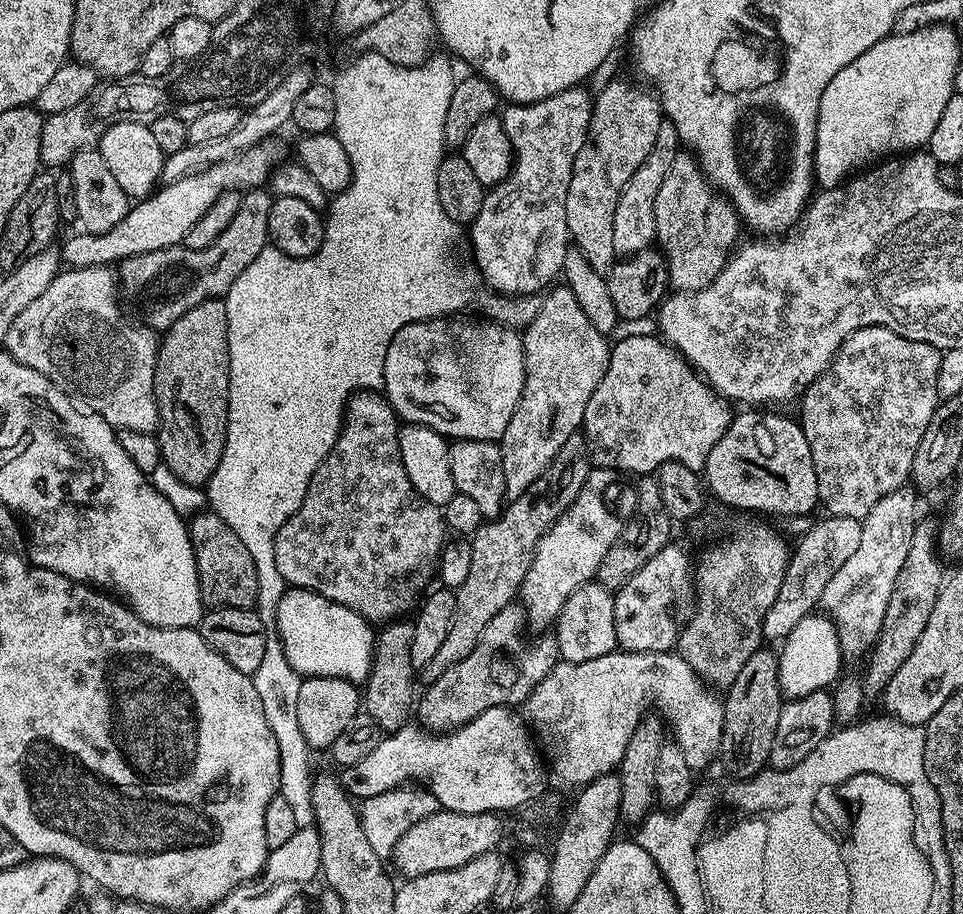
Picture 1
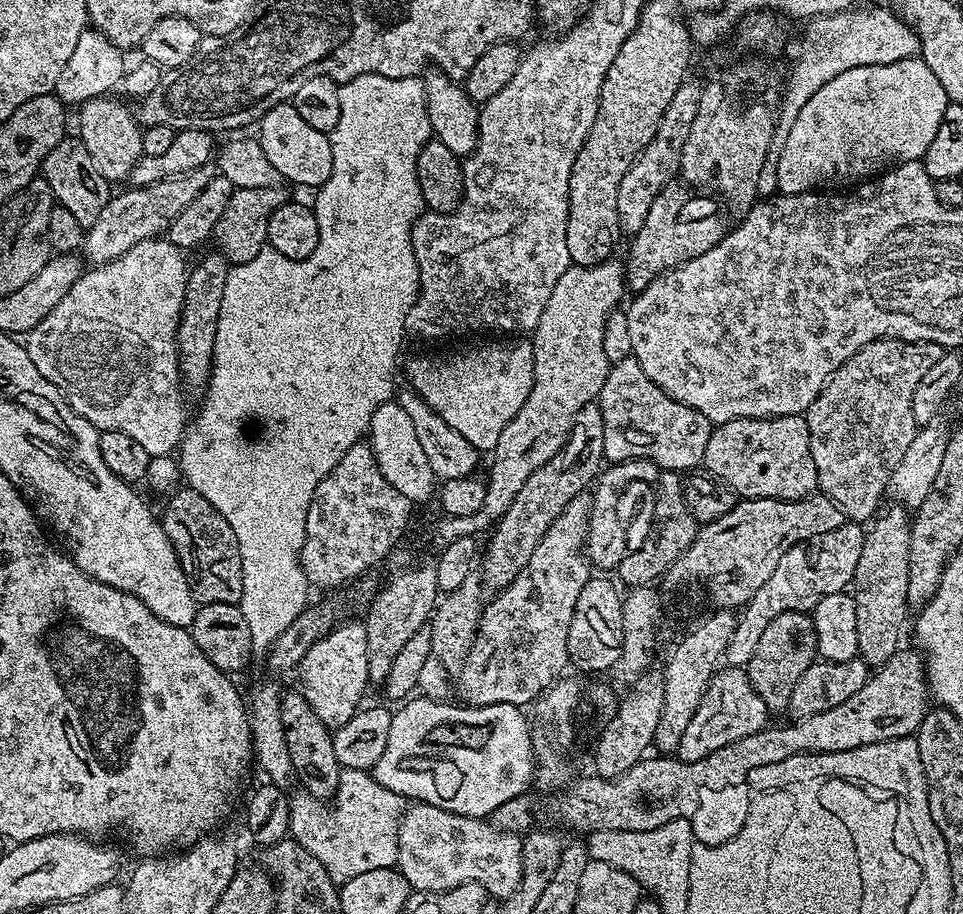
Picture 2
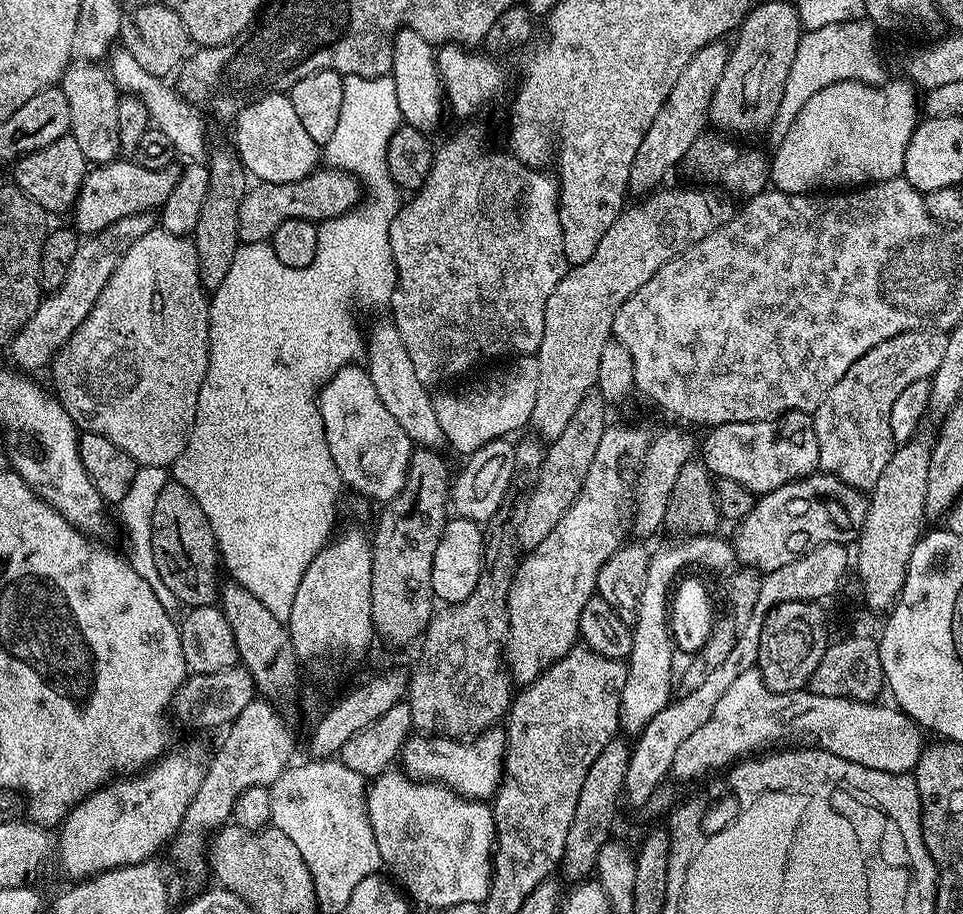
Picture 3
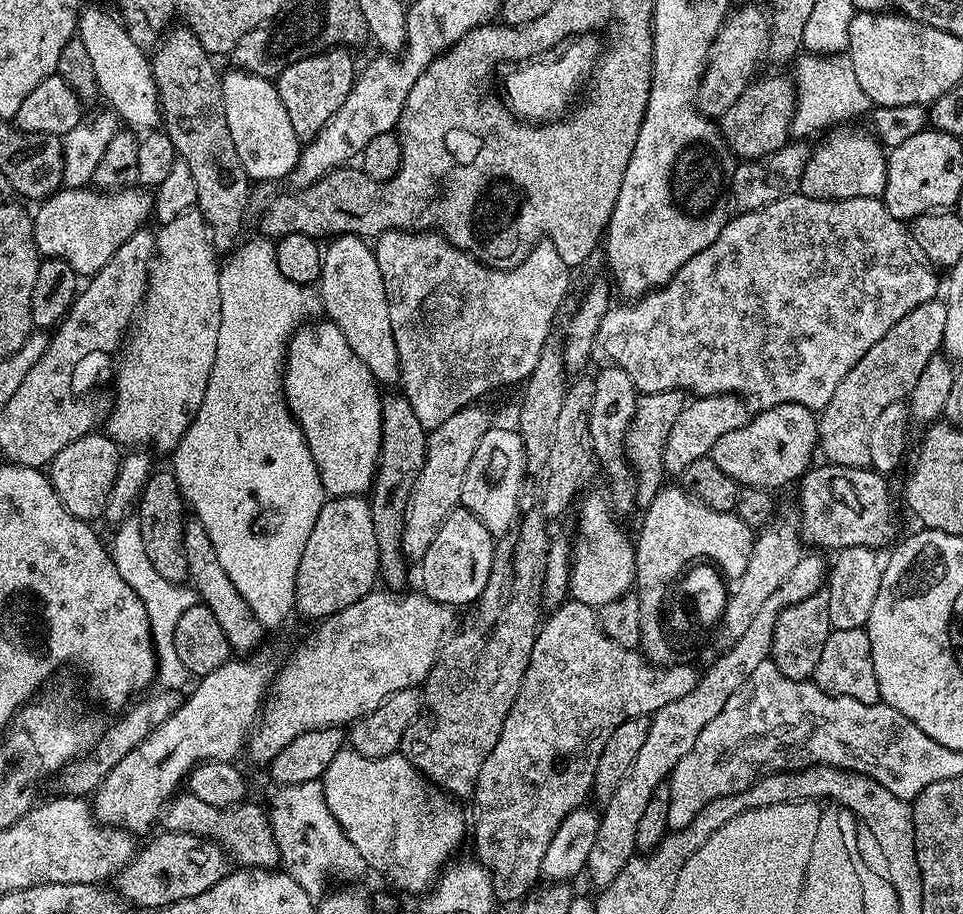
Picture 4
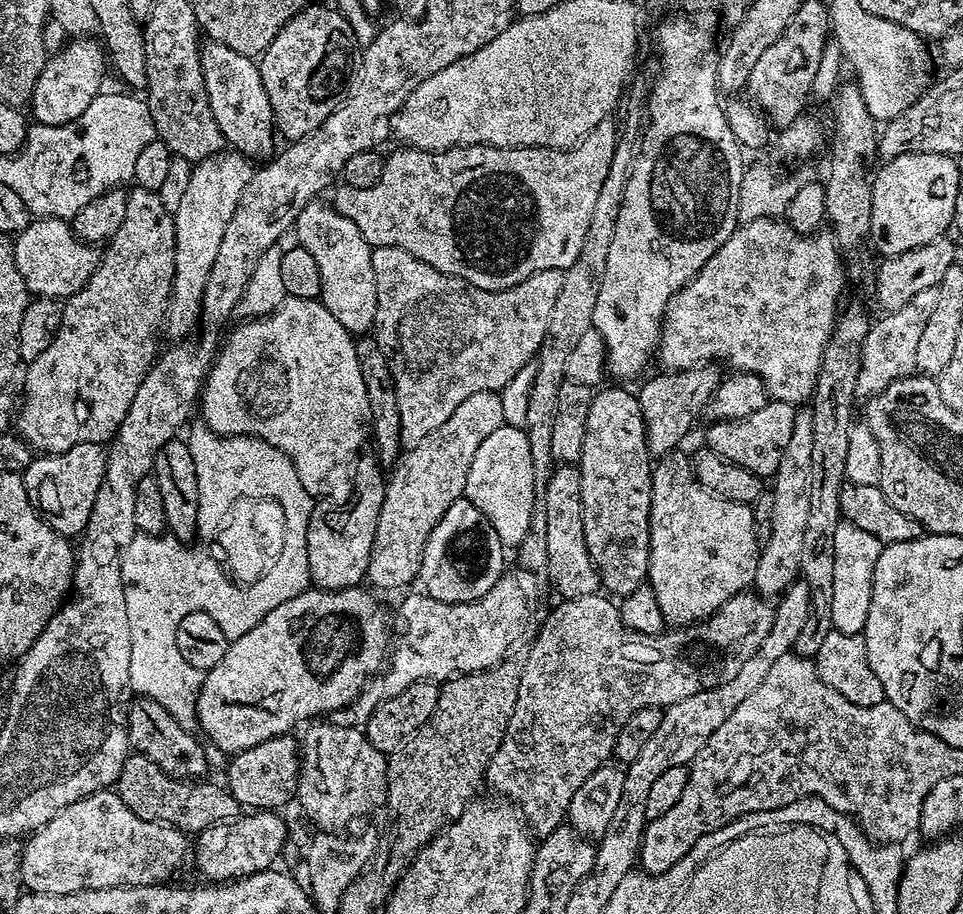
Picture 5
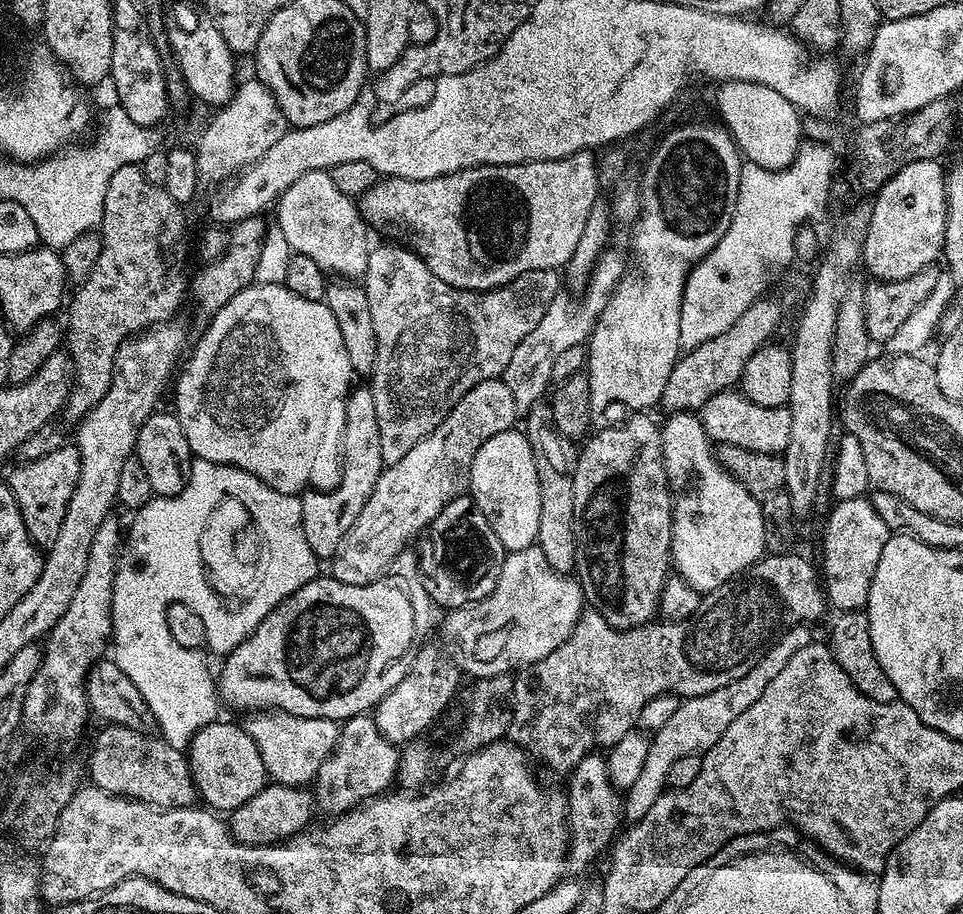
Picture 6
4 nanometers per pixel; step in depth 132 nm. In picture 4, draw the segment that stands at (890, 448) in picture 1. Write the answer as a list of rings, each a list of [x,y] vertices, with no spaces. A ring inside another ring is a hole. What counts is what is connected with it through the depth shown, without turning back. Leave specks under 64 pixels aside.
[[[937,298],[910,310],[902,322],[894,322],[870,350],[862,357],[862,362],[838,382],[834,398],[822,409],[818,416],[818,448],[823,459],[830,464],[866,468],[870,465],[870,429],[890,402],[904,400],[914,390],[915,383],[922,375],[926,362],[941,351],[945,333],[947,306]]]

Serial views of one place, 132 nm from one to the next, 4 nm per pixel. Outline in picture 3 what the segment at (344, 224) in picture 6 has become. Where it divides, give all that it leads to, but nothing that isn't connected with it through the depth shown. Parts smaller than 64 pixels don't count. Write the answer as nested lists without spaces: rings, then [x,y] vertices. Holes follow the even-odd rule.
[[[391,319],[380,320],[366,332],[366,367],[371,376],[371,384],[382,398],[386,410],[390,411],[398,421],[398,426],[406,432],[406,436],[417,447],[435,448],[443,445],[441,427],[437,424],[437,415],[433,408],[431,391],[420,382],[410,363],[410,354],[406,354],[406,346],[402,342],[402,334],[398,334],[396,325]]]

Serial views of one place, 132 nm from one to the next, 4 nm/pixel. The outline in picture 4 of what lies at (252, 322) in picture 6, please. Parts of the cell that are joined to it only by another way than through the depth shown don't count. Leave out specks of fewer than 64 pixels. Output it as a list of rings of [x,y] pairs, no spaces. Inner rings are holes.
[[[308,322],[297,328],[288,342],[288,354],[284,357],[284,400],[292,417],[300,423],[302,434],[310,446],[314,466],[322,478],[322,486],[329,497],[364,496],[376,479],[376,467],[380,461],[382,446],[382,388],[366,370],[366,362],[350,350],[350,342],[337,324]]]

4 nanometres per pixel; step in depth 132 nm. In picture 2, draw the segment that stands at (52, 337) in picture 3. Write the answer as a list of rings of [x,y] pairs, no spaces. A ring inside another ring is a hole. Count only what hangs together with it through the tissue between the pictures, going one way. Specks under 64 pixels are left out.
[[[211,163],[204,164],[198,170],[190,170],[181,176],[170,176],[166,180],[159,180],[150,186],[129,187],[129,192],[120,192],[109,199],[106,210],[98,214],[98,222],[94,222],[84,233],[82,256],[89,265],[103,266],[111,260],[117,260],[130,246],[143,240],[154,240],[163,237],[168,227],[194,202],[197,194],[206,187],[210,178],[218,172]]]

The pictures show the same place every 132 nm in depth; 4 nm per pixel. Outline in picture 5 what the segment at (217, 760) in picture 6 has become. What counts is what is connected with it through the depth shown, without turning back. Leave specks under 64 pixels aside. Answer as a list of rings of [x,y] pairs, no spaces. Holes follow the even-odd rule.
[[[291,735],[275,736],[253,748],[246,748],[235,753],[228,764],[226,787],[233,798],[248,810],[280,810],[283,804],[293,799],[296,779],[300,776],[300,753],[295,739]]]

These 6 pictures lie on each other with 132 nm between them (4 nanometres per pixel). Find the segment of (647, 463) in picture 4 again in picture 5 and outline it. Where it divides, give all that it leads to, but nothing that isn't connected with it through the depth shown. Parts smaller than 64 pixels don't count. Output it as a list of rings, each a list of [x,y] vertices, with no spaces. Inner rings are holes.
[[[715,363],[700,364],[696,368],[661,371],[661,376],[652,376],[638,388],[640,409],[648,428],[648,453],[659,458],[677,451],[696,424],[699,416],[705,415],[710,398],[720,384],[722,372]]]

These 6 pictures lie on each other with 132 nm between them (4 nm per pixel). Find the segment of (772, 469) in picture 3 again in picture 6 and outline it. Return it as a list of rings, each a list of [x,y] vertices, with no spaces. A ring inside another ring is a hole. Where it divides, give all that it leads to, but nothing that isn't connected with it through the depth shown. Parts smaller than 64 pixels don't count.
[[[739,390],[714,394],[706,406],[698,409],[698,415],[713,445],[743,446],[746,450],[758,450],[758,454],[783,454],[790,442],[788,407],[758,406],[758,402],[750,402]]]

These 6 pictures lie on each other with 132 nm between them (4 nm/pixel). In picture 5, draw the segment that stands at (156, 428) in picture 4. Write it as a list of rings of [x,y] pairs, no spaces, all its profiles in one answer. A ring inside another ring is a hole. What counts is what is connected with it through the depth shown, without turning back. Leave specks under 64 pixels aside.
[[[221,150],[193,167],[190,182],[182,193],[182,202],[175,212],[176,249],[174,250],[174,282],[168,299],[166,332],[172,338],[188,338],[197,331],[202,311],[202,294],[206,294],[206,278],[214,266],[218,246],[226,234],[226,226],[234,215],[234,206],[242,198],[246,182],[250,182],[254,164],[235,150]]]

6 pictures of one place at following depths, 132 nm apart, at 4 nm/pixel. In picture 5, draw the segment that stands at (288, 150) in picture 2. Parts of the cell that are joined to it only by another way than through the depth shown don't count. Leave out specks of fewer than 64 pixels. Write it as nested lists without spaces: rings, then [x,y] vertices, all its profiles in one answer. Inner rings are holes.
[[[215,42],[205,43],[201,47],[200,61],[206,94],[210,98],[210,110],[214,110],[214,122],[218,122],[218,130],[222,130],[225,141],[243,156],[271,157],[277,147],[278,133],[272,122],[270,98],[266,94],[266,86],[262,86],[257,61],[238,54],[238,50],[230,50],[230,46]]]

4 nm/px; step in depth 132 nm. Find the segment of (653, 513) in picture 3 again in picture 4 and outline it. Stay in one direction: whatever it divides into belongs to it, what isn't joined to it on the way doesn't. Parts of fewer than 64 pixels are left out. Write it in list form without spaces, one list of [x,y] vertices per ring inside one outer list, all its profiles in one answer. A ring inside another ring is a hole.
[[[718,394],[717,396],[698,396],[689,399],[684,405],[682,414],[678,414],[669,437],[666,438],[665,473],[669,477],[683,477],[686,466],[690,466],[690,462],[698,462],[698,458],[709,455],[714,442],[718,442],[722,434],[730,434],[730,430],[738,430],[746,426],[749,418],[748,404],[739,396]]]

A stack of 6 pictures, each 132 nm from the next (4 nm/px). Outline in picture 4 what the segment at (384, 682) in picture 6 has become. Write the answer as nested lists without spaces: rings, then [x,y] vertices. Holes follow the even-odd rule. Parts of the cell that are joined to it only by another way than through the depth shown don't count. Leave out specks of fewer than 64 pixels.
[[[230,658],[209,676],[199,677],[195,681],[196,689],[183,697],[180,708],[114,766],[112,772],[95,790],[94,799],[91,801],[92,810],[101,824],[122,828],[125,832],[141,834],[140,832],[146,831],[155,820],[157,823],[161,819],[165,804],[181,791],[182,785],[196,765],[206,760],[232,762],[237,759],[235,756],[239,752],[241,755],[274,679],[274,664],[272,668],[268,660],[252,659],[256,658]]]

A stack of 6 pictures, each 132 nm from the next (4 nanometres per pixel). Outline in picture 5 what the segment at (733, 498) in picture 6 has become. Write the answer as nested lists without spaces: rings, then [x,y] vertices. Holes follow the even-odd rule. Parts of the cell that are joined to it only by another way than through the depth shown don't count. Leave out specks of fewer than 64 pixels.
[[[677,450],[659,457],[655,461],[652,470],[652,501],[650,502],[650,562],[648,563],[646,582],[654,590],[654,598],[658,598],[658,610],[662,610],[665,625],[684,626],[689,622],[699,622],[715,612],[717,608],[721,608],[727,600],[734,598],[739,592],[751,589],[758,570],[761,547],[762,545],[756,539],[756,527],[754,526],[751,507],[747,504],[723,500],[720,496],[715,496],[710,490],[703,488],[694,474],[692,461],[687,451],[684,453],[684,450]]]

